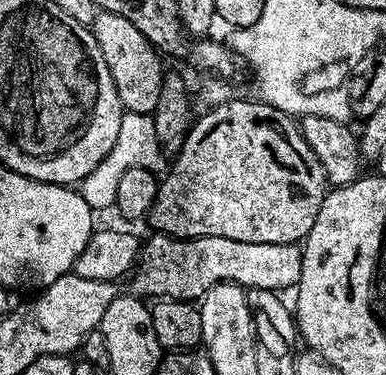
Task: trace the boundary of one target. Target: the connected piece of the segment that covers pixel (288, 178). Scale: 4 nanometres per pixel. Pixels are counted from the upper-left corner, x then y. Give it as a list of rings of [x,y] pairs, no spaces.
[[[230,98],[224,102],[214,103],[210,112],[205,112],[201,117],[192,121],[189,132],[186,134],[182,148],[176,153],[173,165],[169,168],[169,173],[157,186],[157,197],[151,206],[147,220],[153,223],[158,233],[166,236],[178,236],[181,240],[190,240],[200,236],[218,236],[219,238],[235,238],[235,242],[263,242],[264,244],[296,244],[304,241],[306,234],[315,226],[315,218],[319,214],[319,206],[323,206],[323,198],[327,191],[327,181],[325,171],[315,158],[315,150],[307,146],[307,138],[303,138],[301,125],[294,117],[288,116],[283,110],[275,106],[262,102],[260,99],[236,100]]]

